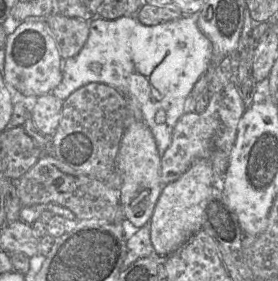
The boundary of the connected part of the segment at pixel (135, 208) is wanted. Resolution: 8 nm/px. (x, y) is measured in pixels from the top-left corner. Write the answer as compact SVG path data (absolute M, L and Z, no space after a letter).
M129 112L129 125L121 140L116 158L116 169L121 176L120 204L123 206L126 217L138 229L151 221L156 203L162 192L161 183L161 156L152 131L143 120L131 120Z

